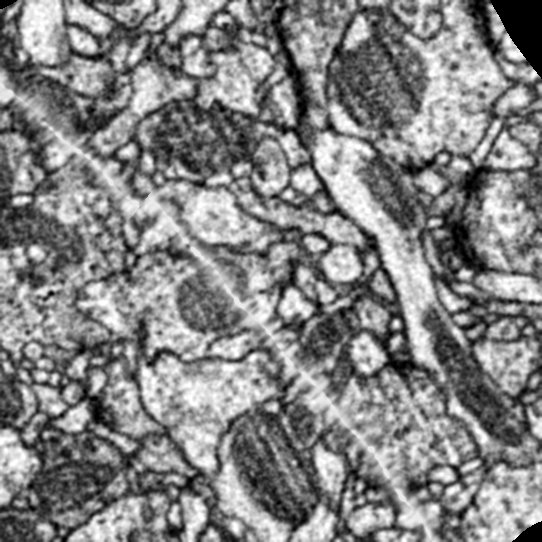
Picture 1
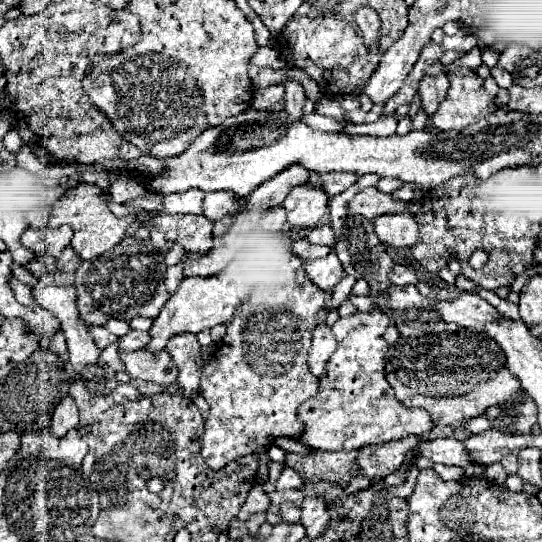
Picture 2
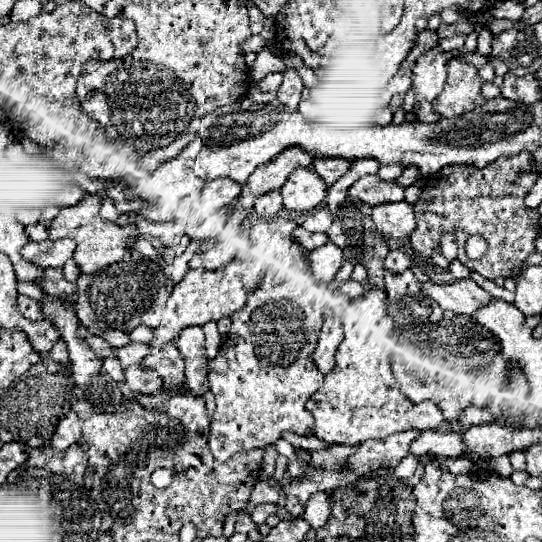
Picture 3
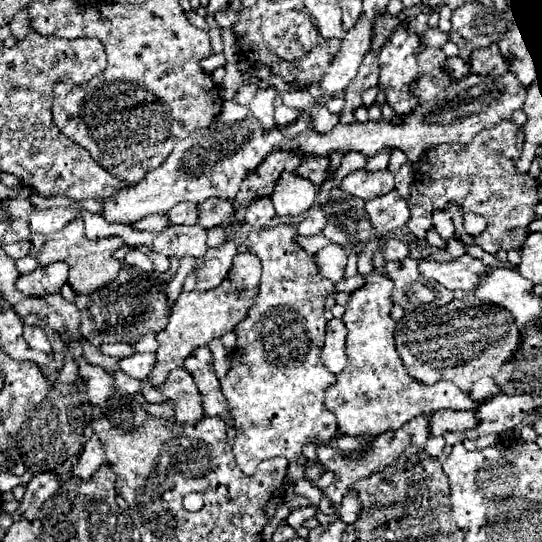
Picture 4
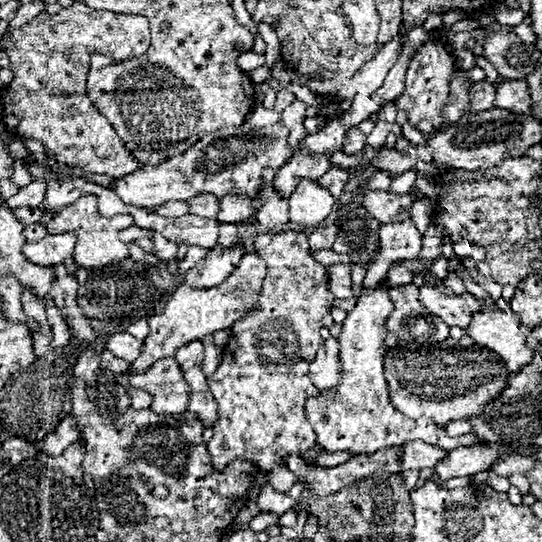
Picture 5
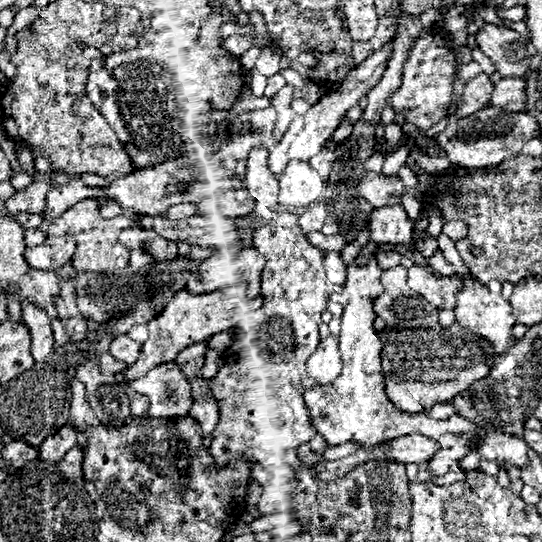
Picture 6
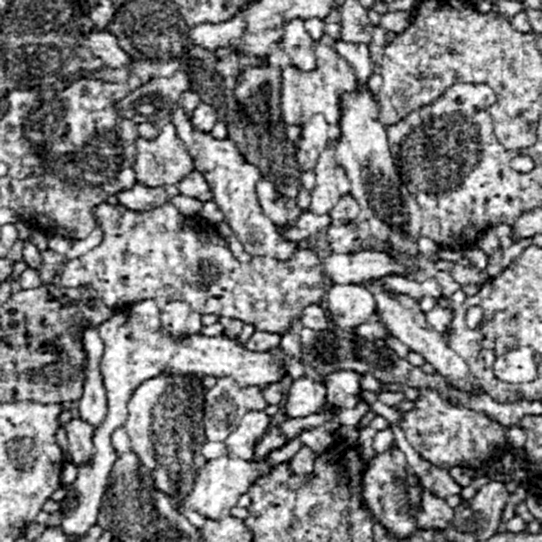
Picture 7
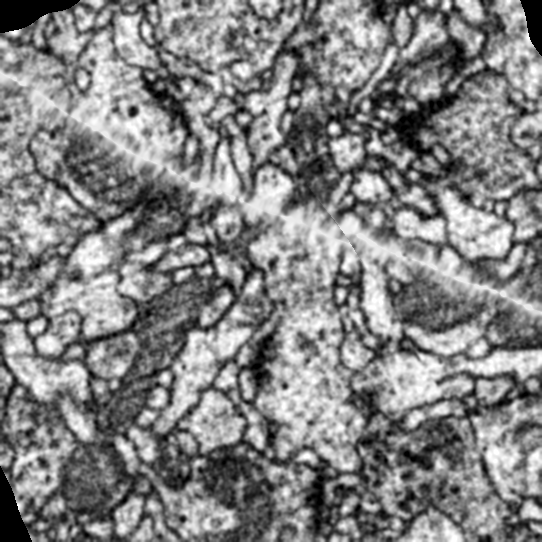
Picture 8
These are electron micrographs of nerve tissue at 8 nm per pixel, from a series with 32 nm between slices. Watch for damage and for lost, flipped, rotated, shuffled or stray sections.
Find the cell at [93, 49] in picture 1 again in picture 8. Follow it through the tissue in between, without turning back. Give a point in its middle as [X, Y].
[2, 456]

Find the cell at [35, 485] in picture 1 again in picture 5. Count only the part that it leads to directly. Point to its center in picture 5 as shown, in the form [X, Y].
[372, 525]

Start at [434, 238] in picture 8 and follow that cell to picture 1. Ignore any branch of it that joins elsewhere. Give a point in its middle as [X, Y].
[330, 469]

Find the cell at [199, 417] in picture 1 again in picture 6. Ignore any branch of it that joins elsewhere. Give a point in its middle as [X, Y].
[354, 408]

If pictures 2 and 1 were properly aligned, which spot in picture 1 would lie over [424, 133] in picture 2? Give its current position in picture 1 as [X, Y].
[462, 339]

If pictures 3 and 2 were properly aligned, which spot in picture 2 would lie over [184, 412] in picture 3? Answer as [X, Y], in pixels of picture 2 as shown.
[178, 419]

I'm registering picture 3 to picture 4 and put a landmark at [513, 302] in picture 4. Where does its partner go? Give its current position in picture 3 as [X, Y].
[501, 331]

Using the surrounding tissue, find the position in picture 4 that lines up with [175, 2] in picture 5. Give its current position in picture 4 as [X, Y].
[125, 17]

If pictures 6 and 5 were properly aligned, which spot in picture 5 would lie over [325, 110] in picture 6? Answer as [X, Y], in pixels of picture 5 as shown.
[335, 126]

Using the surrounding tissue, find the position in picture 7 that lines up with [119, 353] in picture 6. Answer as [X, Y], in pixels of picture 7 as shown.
[201, 113]

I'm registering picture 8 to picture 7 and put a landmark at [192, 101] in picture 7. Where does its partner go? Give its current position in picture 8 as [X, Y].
[148, 414]

